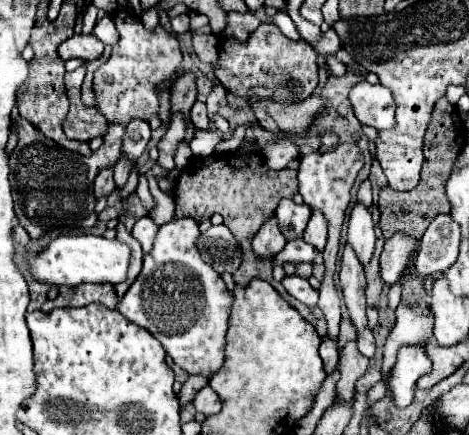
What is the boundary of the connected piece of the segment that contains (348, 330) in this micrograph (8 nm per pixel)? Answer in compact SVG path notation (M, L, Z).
M342 319L342 325L340 325L340 337L338 337L338 345L342 345L342 343L348 343L348 339L350 341L356 341L358 339L358 333L356 333L356 329L352 327L352 323L350 323L350 319Z

